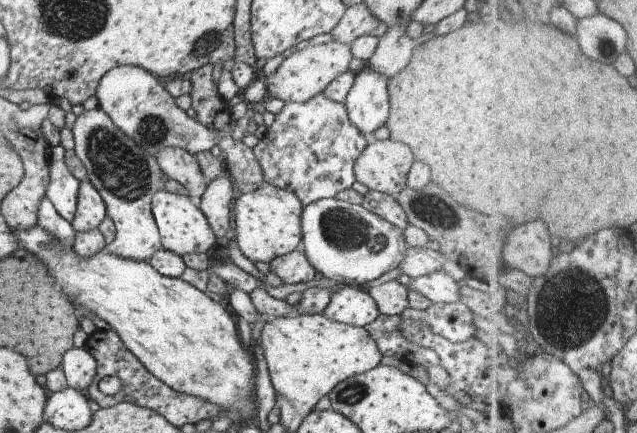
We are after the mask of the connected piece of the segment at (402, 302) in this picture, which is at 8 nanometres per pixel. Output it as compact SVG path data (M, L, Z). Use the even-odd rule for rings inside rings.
M387 281L371 286L368 293L384 315L401 315L409 307L408 288L398 281Z

